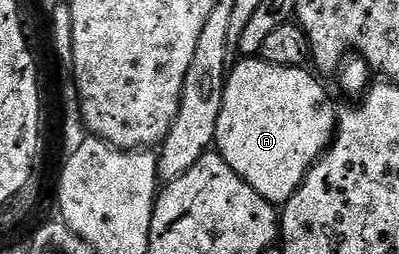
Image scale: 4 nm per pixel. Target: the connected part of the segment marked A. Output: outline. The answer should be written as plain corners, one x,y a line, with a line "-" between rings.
261,58
239,61
235,68
233,65
229,69
226,77
220,122
216,122
216,148
248,186
255,188
271,204
282,206
296,194
312,165
318,163
319,156
330,147
336,131
336,108
334,112
330,96
321,84
323,81
313,71
306,72
305,67
285,68

